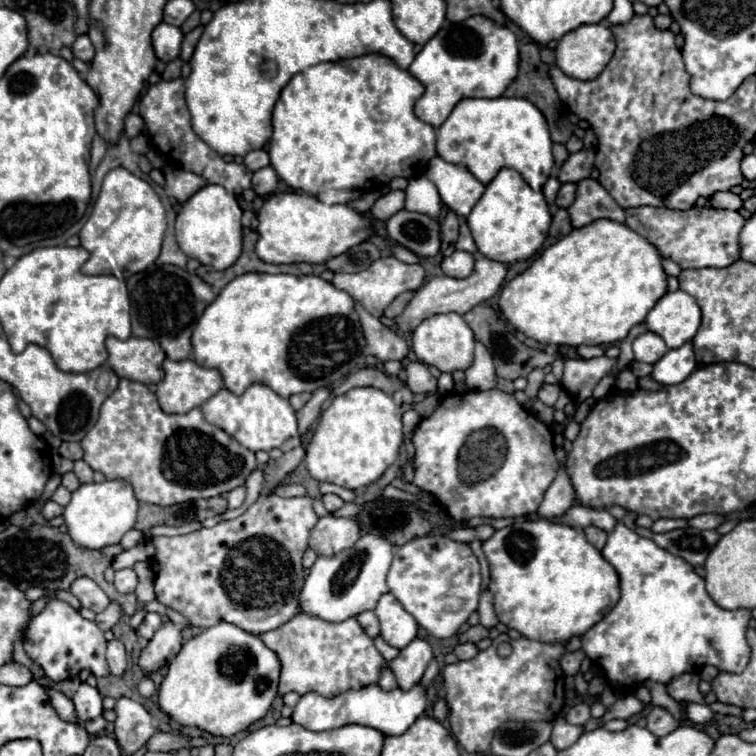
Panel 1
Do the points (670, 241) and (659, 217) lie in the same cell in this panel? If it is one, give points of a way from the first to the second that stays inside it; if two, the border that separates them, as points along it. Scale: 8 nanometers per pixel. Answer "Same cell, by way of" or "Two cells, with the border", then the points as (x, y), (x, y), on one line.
Same cell, by way of (662, 229)

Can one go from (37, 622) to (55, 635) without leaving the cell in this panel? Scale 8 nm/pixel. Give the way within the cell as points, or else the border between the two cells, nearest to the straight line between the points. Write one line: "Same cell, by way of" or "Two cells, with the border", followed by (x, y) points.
Same cell, by way of (48, 622)

